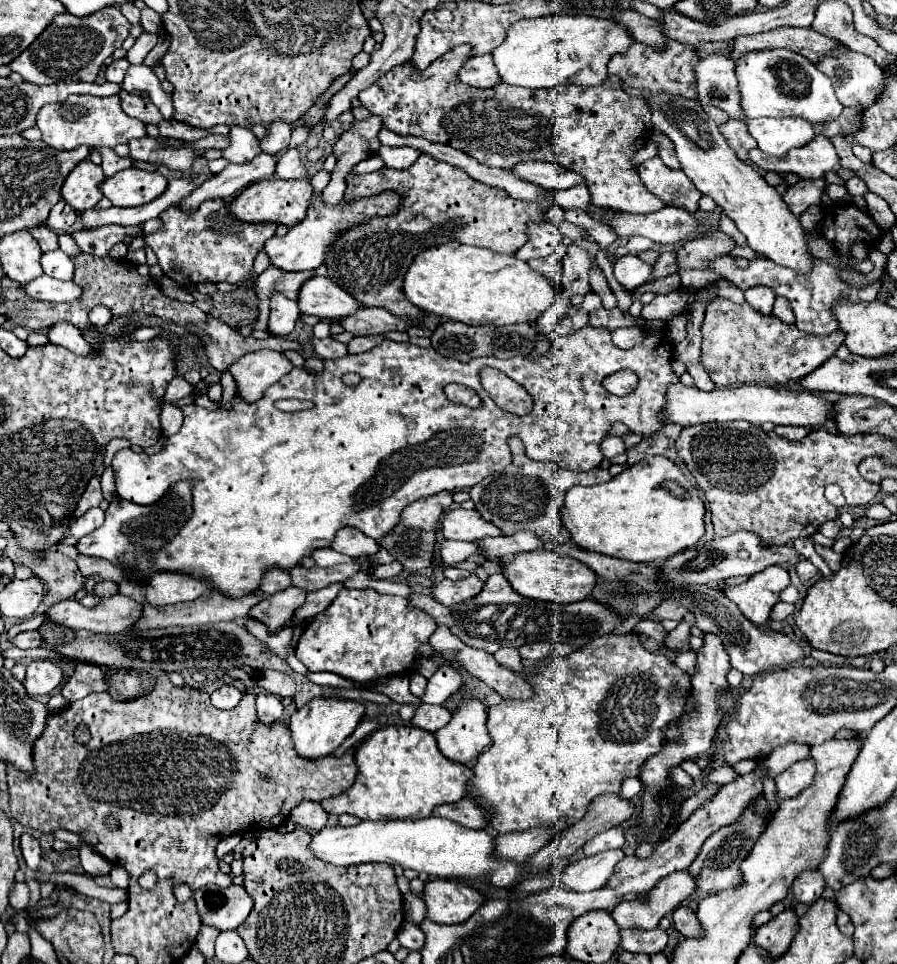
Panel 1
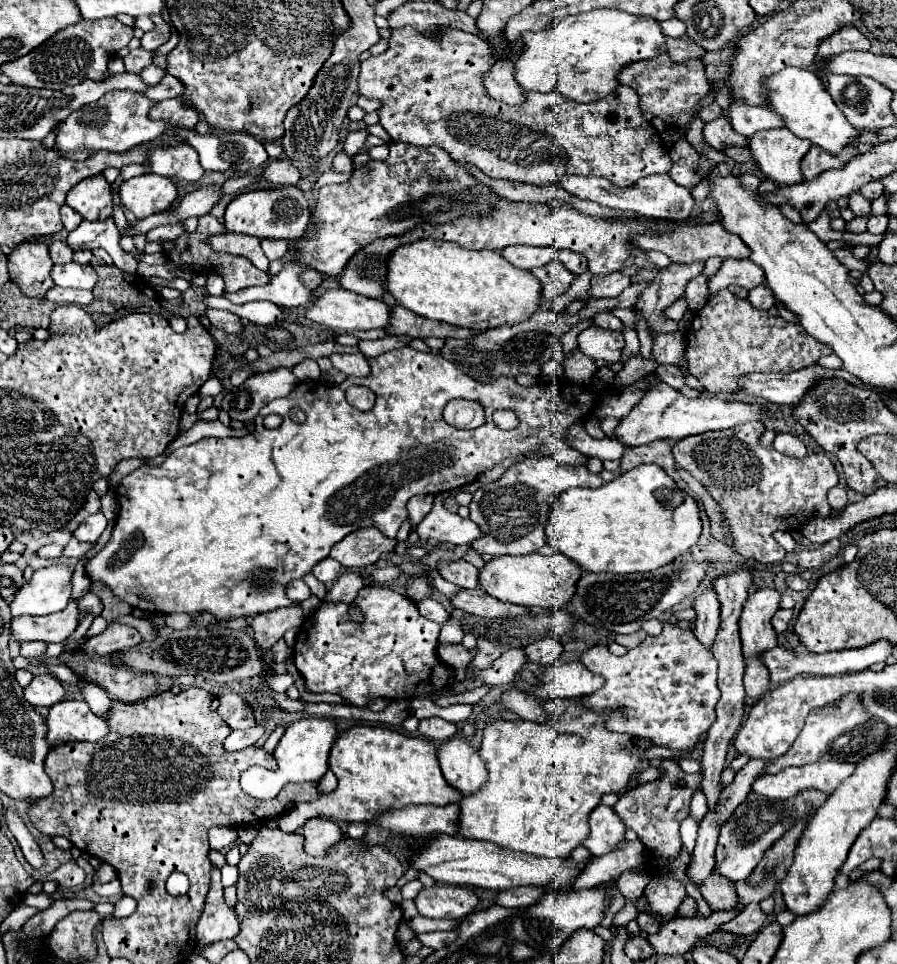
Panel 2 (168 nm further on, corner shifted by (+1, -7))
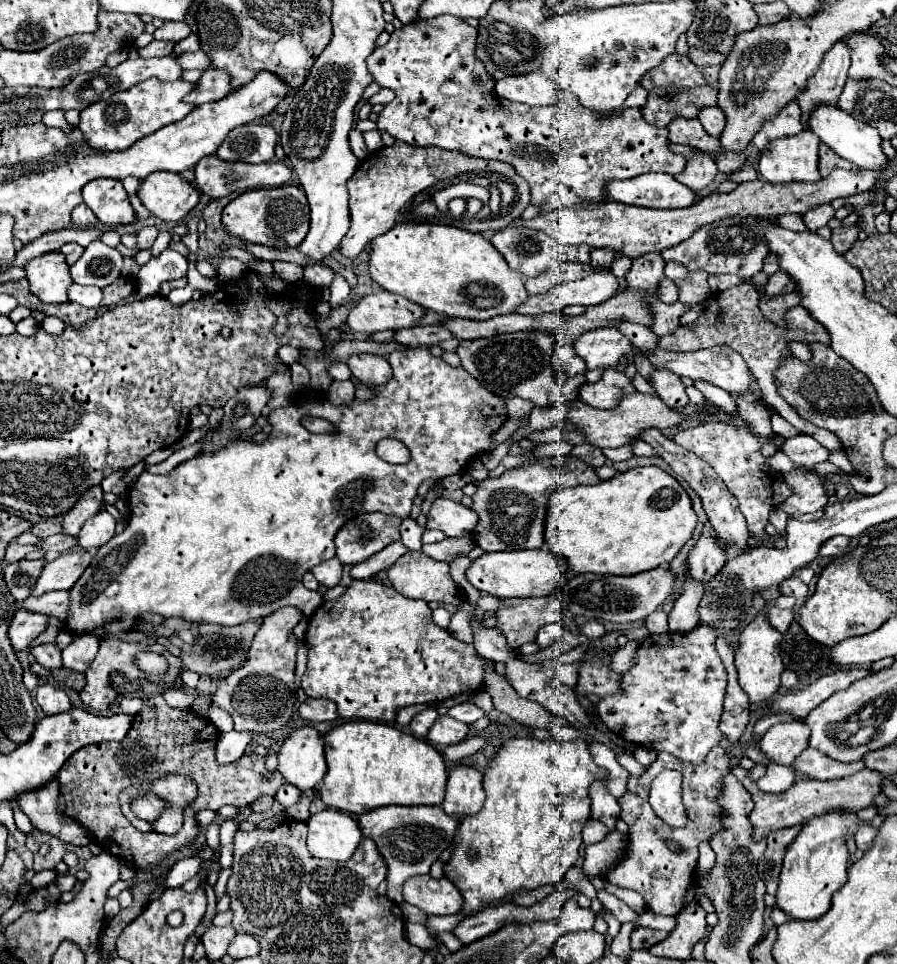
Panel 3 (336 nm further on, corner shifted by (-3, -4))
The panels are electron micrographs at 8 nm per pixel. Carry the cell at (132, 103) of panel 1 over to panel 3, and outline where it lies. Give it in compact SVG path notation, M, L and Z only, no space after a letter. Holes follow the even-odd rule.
M206 69L198 81L198 89L186 95L186 101L192 105L202 105L210 101L218 101L232 91L230 73L224 69Z

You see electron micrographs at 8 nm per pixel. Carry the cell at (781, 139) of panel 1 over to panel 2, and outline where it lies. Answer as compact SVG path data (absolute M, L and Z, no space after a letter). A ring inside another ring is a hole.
M788 128L762 130L750 138L750 150L758 168L780 184L798 184L804 180L800 160L810 146L810 140L794 136Z

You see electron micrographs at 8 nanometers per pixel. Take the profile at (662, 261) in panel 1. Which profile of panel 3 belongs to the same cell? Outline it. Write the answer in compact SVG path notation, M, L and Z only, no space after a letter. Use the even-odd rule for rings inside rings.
M506 333L490 339L460 341L456 353L462 367L502 399L522 397L538 407L552 407L562 399L562 389L554 381L554 337L550 333Z

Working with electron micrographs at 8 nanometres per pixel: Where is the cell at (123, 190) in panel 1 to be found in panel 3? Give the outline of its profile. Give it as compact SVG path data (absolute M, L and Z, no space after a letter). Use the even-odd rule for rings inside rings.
M158 171L142 181L138 197L162 221L180 221L198 205L200 191L182 175Z

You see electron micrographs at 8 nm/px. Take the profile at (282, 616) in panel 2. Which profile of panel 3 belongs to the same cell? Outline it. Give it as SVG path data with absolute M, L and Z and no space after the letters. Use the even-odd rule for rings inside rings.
M290 607L274 611L270 617L266 617L252 641L246 663L240 669L232 671L226 679L218 681L218 689L212 695L212 705L224 709L234 719L236 731L268 735L292 721L292 715L298 707L298 687L294 685L298 639L292 637L292 629L302 617L304 615L298 609Z

